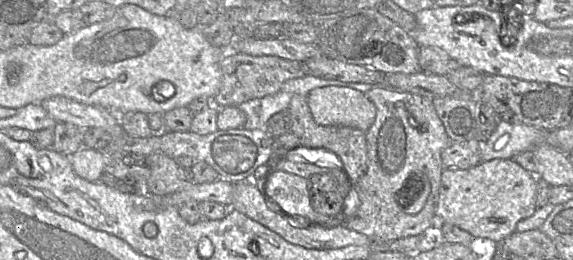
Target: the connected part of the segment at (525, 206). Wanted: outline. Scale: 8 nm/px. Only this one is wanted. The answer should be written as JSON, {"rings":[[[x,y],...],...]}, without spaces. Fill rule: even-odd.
{"rings":[[[513,159],[481,161],[469,169],[444,168],[441,176],[436,218],[467,231],[474,238],[488,238],[501,243],[516,231],[519,221],[537,209],[537,177]]]}

